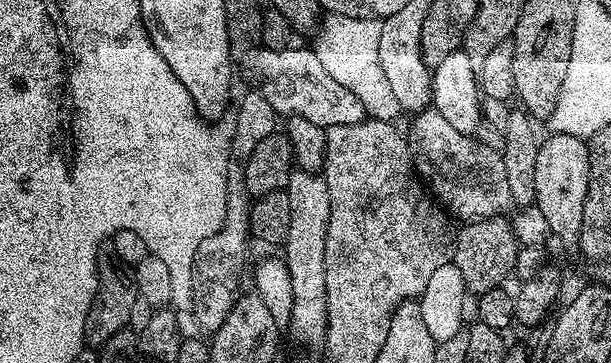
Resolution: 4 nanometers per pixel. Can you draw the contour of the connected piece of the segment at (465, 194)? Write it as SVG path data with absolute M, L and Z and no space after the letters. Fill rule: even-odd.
M427 107L420 113L413 114L408 132L408 144L410 146L410 158L414 161L414 172L424 182L427 190L443 206L448 207L449 212L455 218L459 217L459 222L469 223L484 217L495 216L494 209L494 177L496 181L496 149L490 145L485 145L482 141L477 141L477 136L461 133L444 119L433 107Z

